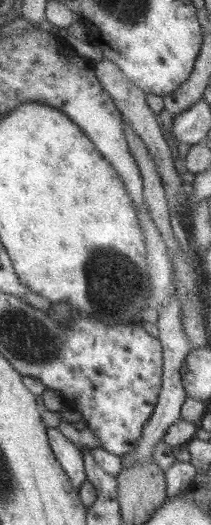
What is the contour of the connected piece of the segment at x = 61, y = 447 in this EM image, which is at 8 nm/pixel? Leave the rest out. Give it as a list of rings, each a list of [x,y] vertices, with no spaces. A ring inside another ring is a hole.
[[[48,427],[47,435],[55,457],[78,491],[82,483],[87,480],[83,454],[79,446],[64,436],[58,427]]]

